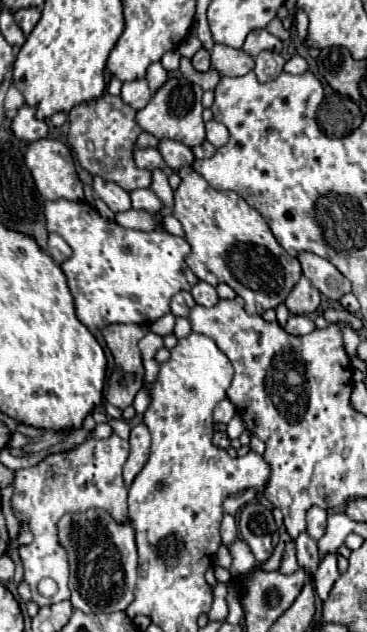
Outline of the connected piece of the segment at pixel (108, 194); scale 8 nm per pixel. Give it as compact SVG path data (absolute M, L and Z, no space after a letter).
M93 177L93 189L107 203L107 207L113 213L123 213L123 211L131 209L129 193L123 191L119 185L115 185L111 181L103 181L101 177Z

